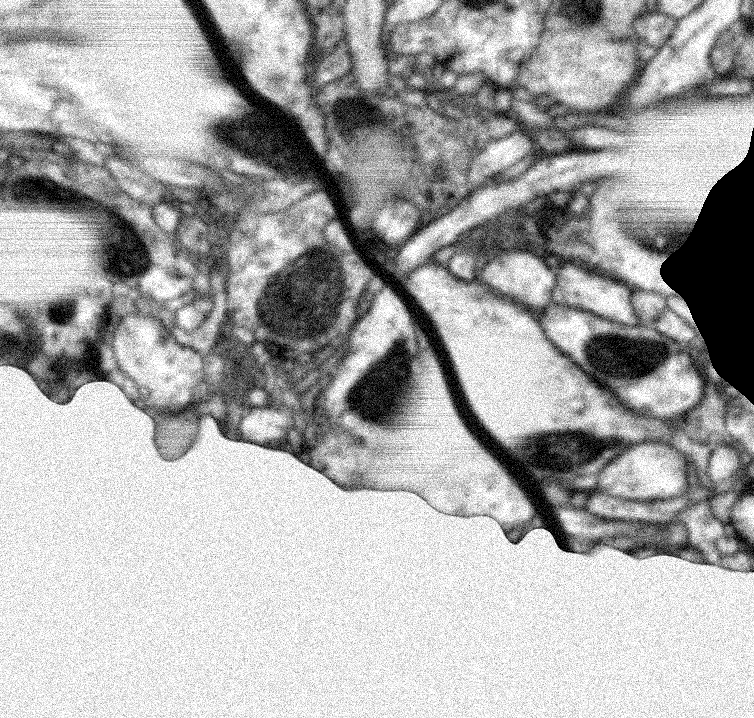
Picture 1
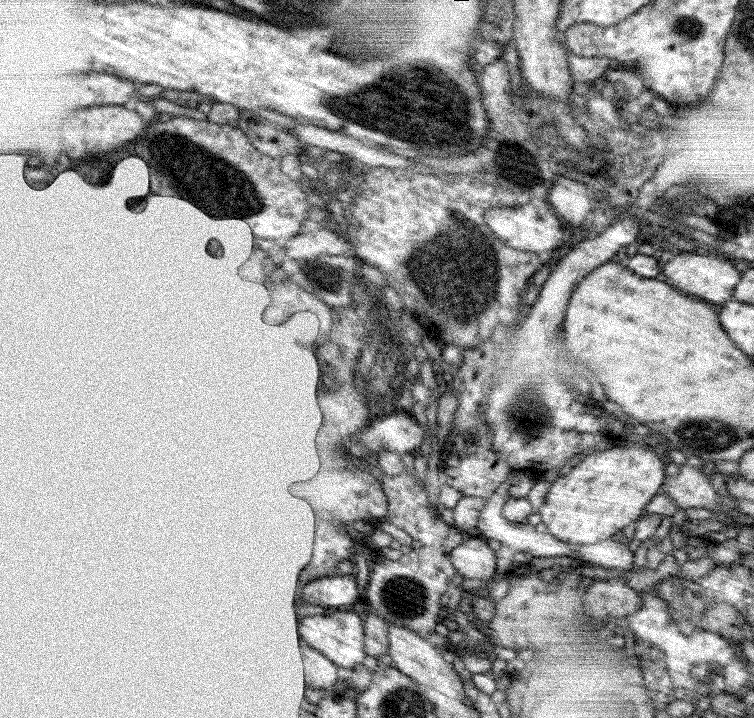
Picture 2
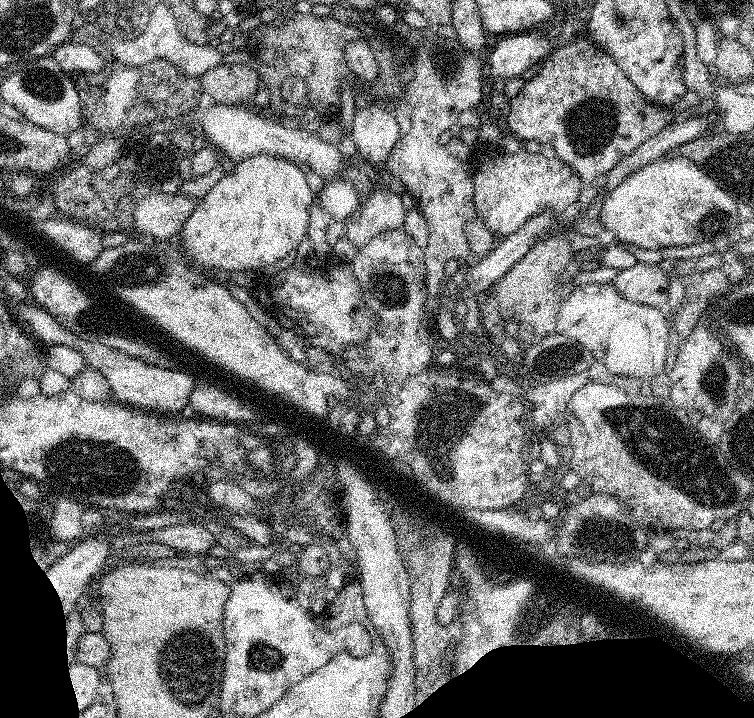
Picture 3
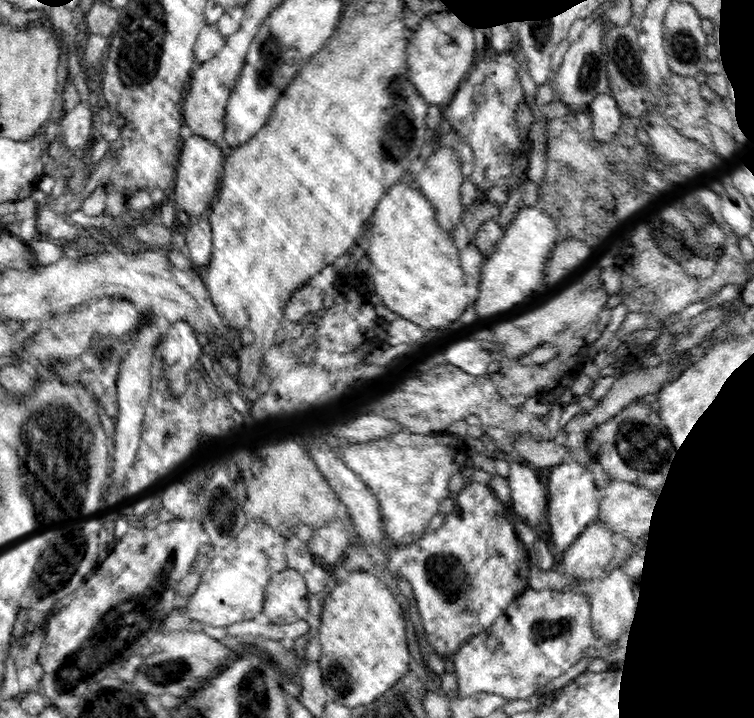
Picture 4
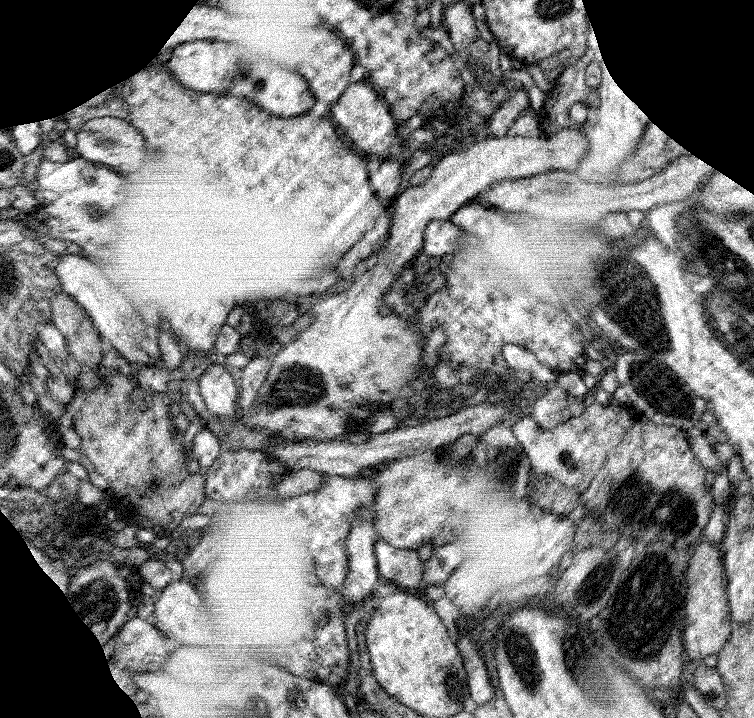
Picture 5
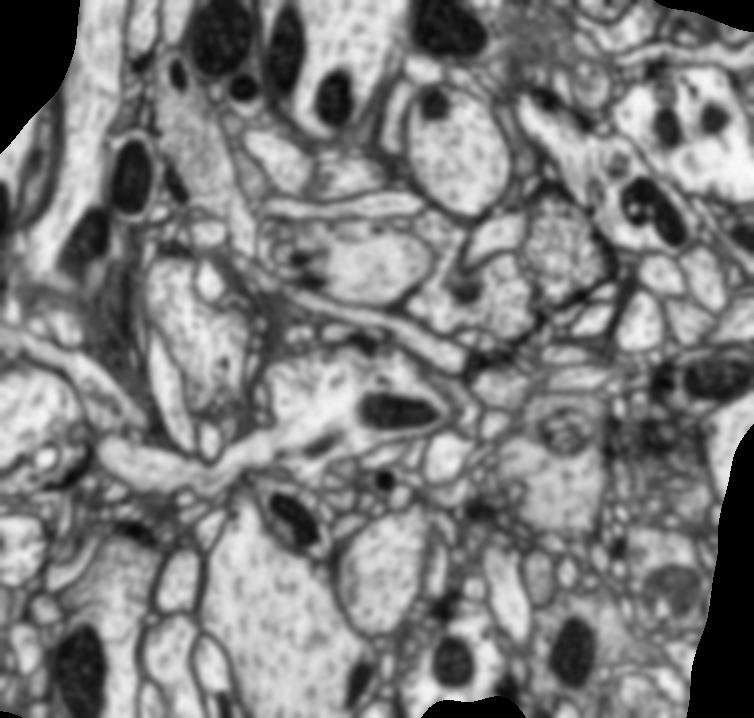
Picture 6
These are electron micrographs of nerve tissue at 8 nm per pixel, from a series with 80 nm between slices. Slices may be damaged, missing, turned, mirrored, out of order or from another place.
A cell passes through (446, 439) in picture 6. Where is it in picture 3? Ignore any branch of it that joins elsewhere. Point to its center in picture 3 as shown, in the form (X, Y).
(337, 198)

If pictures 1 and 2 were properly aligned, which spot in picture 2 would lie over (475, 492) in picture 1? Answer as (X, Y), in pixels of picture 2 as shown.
(586, 502)

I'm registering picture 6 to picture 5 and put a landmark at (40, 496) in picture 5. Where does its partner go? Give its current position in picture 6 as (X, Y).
(667, 507)

